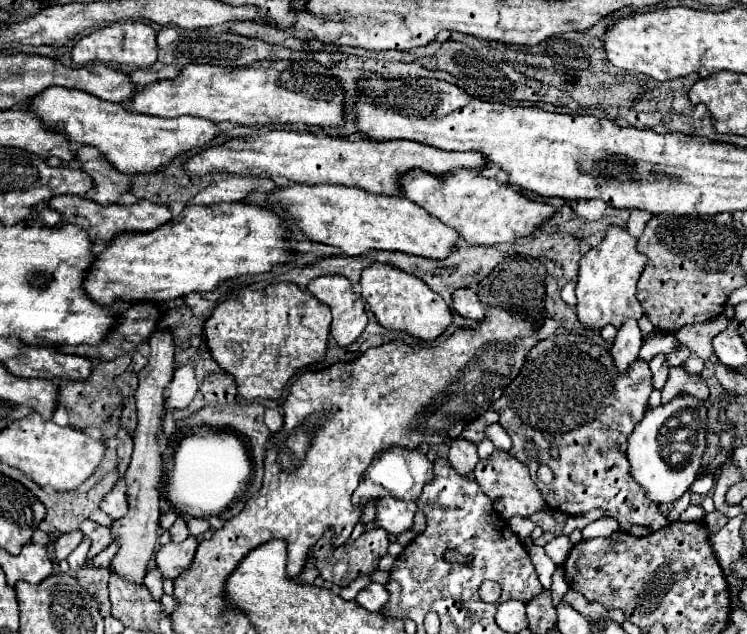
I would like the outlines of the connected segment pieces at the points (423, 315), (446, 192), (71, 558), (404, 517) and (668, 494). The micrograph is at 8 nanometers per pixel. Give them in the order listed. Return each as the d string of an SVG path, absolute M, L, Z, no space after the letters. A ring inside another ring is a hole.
M372 263L362 271L360 279L362 299L370 305L378 323L386 329L406 331L418 339L432 341L446 331L452 323L452 313L446 301L436 295L426 283L408 275L406 271L396 271L396 267L388 267L388 263Z
M470 169L452 171L442 177L428 175L426 171L408 171L408 175L400 175L400 193L442 219L448 227L460 231L460 237L468 245L514 243L520 237L532 235L536 227L546 223L546 219L556 211L548 203L526 199L512 185L482 177Z
M82 539L82 543L68 555L68 563L70 563L70 567L72 569L78 569L78 567L82 567L84 565L84 561L86 561L86 555L88 555L88 549L90 549L90 539Z
M384 497L378 501L376 521L384 531L392 535L400 535L412 527L416 509L418 509L416 503L404 503L402 499Z
M692 395L674 397L672 401L644 413L644 419L628 437L626 455L632 467L632 477L646 489L648 499L664 505L680 499L690 489L698 477L702 455L706 451L706 425L706 401Z

